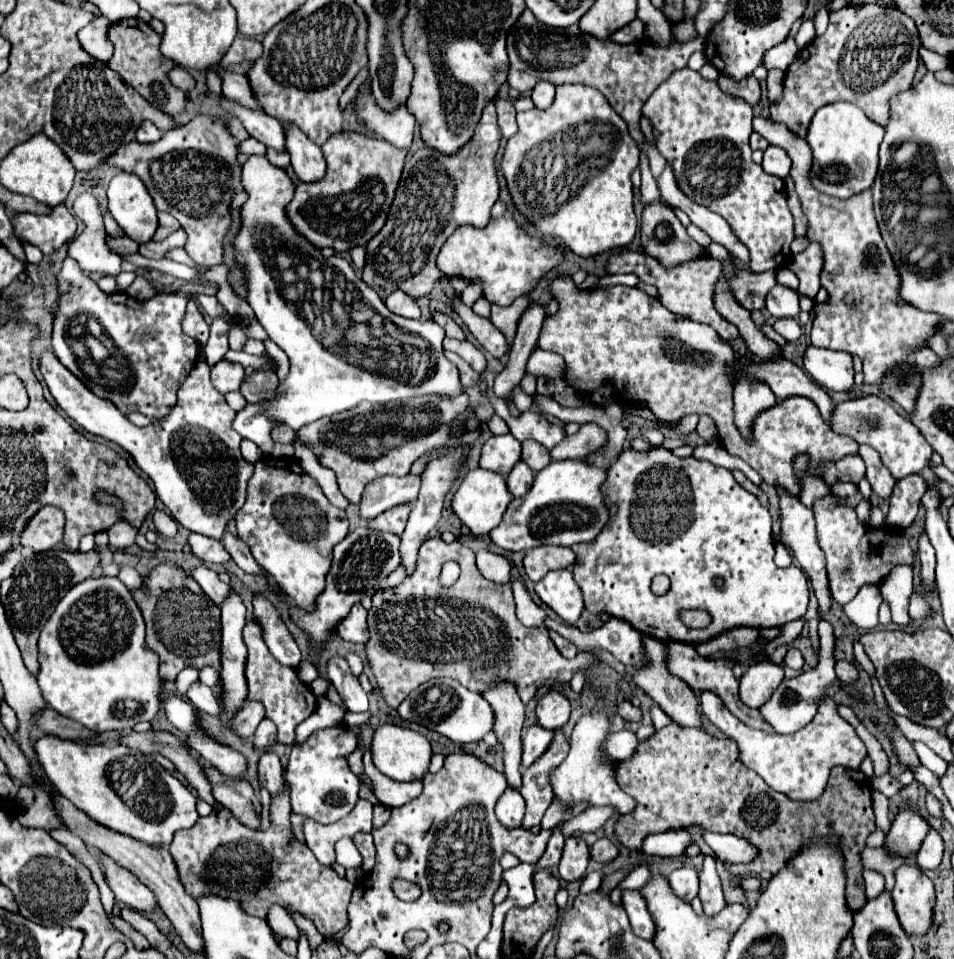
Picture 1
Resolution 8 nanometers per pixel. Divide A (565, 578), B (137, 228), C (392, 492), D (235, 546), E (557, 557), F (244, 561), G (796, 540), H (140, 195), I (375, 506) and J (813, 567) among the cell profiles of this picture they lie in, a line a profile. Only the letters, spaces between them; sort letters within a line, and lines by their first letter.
A
B H
C I
D F
E
G J

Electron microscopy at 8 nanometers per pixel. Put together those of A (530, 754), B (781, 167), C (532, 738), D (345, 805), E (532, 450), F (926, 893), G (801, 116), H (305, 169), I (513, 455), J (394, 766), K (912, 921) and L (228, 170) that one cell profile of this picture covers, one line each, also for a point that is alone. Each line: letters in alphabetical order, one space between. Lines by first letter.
A C
B
D
E
F K
G
H
I
J
L

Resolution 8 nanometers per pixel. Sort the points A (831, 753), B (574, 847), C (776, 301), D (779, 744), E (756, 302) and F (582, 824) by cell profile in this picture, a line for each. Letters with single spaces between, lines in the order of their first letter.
A D
B
C
E
F

